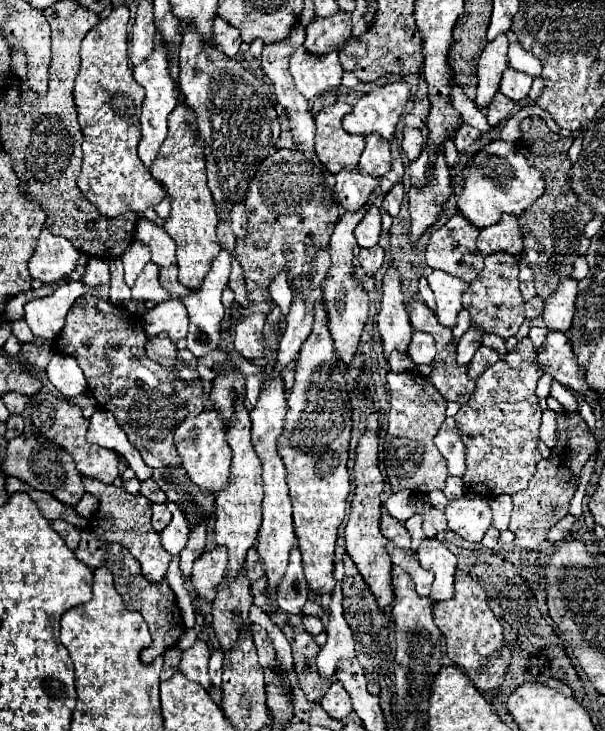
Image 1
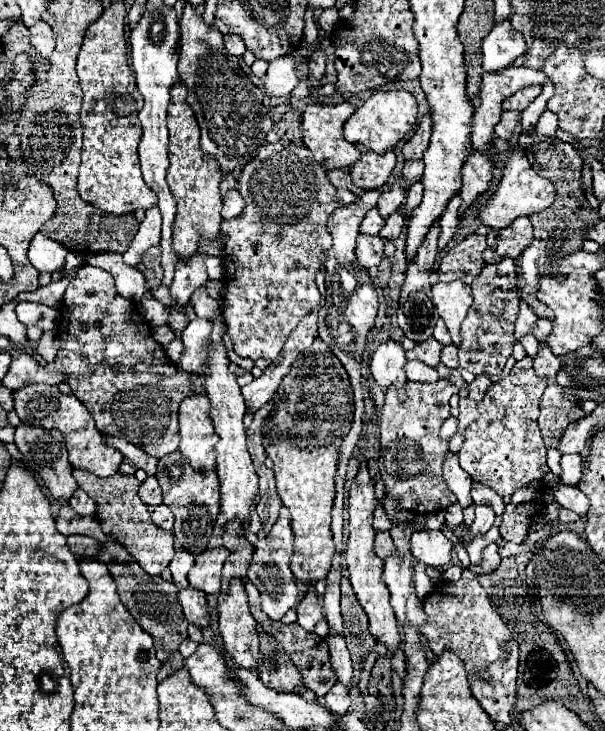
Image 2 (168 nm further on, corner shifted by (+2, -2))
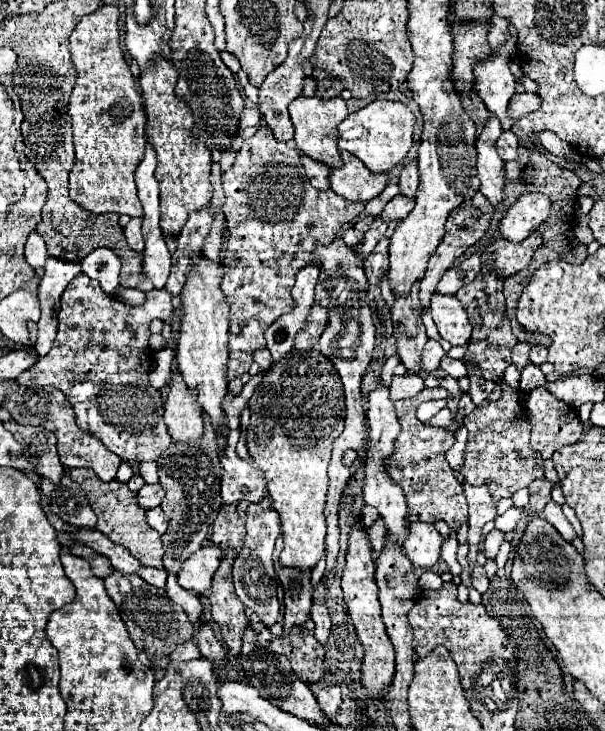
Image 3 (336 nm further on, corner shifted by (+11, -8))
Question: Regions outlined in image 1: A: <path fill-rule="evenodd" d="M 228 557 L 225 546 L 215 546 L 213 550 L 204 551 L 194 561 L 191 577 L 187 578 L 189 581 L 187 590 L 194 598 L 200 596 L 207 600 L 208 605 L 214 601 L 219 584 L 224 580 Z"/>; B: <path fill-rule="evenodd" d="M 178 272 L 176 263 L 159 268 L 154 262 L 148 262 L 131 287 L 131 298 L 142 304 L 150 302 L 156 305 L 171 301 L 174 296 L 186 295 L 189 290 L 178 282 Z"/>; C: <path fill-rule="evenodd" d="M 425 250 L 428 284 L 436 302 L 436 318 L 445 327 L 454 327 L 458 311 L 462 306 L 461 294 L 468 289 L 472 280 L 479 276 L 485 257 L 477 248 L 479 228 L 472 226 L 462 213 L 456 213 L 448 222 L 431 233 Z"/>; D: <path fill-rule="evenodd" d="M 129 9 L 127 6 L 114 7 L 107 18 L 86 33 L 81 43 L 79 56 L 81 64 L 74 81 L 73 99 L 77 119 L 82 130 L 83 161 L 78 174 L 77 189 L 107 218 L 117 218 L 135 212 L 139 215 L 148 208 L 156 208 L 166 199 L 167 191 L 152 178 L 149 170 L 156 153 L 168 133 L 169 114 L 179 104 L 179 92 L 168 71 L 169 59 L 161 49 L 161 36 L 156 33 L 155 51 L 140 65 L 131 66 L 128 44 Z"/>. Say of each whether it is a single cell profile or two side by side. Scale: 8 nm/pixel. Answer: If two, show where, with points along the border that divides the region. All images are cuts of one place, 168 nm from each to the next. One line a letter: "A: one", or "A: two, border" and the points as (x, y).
A: one
B: two, border (160, 268), (158, 270), (158, 280), (173, 296)
C: two, border (428, 270), (431, 268), (443, 269), (460, 277), (468, 285)
D: two, border (132, 66), (133, 79), (144, 90), (138, 120), (140, 138), (137, 153), (148, 168)

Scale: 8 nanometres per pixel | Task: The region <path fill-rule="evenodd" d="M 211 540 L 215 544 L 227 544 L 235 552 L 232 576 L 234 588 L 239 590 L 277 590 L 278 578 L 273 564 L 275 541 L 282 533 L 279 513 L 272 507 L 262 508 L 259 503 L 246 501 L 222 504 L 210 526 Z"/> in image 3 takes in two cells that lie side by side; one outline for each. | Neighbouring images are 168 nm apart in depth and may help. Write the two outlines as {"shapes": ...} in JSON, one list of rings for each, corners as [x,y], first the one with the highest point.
{"shapes":[[[[246,501],[222,504],[213,526],[210,526],[211,540],[215,544],[227,544],[227,548],[239,555],[244,543],[246,510],[249,506],[250,502]]],[[[250,503],[246,510],[245,538],[242,550],[234,558],[232,576],[234,588],[239,590],[277,590],[278,578],[273,564],[275,541],[282,533],[279,513],[272,507],[262,508],[259,503]]]]}

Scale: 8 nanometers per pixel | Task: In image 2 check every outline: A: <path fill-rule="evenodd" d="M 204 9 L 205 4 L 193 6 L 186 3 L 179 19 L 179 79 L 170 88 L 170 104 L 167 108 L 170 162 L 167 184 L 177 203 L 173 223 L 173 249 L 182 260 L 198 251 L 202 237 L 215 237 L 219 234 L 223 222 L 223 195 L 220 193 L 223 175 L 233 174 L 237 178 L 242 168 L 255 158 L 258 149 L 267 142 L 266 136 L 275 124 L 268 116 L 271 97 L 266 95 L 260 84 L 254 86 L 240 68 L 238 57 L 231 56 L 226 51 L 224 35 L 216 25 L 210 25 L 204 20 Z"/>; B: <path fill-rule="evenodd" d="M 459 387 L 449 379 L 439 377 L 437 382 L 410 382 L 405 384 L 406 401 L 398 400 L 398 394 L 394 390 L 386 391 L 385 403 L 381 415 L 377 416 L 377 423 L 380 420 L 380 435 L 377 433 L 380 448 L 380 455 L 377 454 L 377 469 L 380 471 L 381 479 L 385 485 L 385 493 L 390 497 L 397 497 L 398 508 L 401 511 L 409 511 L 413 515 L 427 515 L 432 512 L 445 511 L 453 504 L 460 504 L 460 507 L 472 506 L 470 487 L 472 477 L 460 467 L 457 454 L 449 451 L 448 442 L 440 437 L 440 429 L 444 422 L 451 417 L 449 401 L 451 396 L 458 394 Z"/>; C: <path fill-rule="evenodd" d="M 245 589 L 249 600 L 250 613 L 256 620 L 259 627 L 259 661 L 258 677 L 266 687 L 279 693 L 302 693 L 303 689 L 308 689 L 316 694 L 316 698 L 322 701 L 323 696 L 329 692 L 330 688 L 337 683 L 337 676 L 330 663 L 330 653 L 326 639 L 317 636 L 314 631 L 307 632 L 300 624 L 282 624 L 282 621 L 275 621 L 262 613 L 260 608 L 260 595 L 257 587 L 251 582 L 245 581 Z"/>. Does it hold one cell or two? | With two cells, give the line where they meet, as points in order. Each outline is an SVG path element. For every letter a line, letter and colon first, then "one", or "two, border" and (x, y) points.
A: two, border (178, 79), (185, 86), (186, 100), (199, 128), (201, 149), (214, 157), (222, 175)
B: two, border (449, 451), (442, 462), (442, 476), (445, 484), (455, 496), (457, 503)
C: two, border (259, 630), (268, 633), (282, 646), (300, 673), (305, 687)

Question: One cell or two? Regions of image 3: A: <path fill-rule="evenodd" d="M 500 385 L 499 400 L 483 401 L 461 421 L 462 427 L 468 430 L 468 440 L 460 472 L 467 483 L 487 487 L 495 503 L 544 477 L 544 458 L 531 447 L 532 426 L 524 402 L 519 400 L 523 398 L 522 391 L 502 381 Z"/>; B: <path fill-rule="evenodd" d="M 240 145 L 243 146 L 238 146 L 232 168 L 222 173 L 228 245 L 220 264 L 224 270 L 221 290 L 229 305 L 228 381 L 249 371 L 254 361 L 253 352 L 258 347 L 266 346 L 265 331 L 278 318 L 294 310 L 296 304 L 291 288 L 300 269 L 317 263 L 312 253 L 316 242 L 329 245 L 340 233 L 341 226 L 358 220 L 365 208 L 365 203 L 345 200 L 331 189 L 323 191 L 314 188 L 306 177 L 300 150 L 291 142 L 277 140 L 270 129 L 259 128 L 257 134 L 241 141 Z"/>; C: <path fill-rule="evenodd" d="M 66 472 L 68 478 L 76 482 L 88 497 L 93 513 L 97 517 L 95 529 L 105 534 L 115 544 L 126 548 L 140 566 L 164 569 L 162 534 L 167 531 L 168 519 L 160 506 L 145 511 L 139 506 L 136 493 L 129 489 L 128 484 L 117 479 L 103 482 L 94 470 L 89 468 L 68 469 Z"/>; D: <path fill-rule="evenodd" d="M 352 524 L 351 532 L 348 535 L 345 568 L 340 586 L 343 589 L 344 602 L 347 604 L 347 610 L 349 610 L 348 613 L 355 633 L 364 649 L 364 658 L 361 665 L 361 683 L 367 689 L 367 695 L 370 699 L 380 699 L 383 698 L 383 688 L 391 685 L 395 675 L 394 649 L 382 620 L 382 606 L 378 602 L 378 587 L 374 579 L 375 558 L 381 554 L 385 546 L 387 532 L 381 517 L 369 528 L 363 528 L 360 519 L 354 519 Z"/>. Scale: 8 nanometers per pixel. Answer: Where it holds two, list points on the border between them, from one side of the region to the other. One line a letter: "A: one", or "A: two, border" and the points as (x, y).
A: one
B: one
C: two, border (146, 511), (146, 523), (161, 535)
D: two, border (366, 528), (372, 554), (375, 557)

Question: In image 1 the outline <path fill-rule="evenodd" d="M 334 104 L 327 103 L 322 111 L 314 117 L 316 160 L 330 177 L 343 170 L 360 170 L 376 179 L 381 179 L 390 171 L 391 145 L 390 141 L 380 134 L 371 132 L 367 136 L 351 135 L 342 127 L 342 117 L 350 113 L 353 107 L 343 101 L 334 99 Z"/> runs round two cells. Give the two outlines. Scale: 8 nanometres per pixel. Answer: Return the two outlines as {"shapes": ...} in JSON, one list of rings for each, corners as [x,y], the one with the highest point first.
{"shapes":[[[[334,99],[334,104],[327,103],[322,111],[314,117],[315,121],[315,149],[316,160],[330,177],[343,170],[359,170],[359,161],[365,147],[365,137],[361,135],[351,135],[345,132],[342,127],[342,117],[350,113],[353,107],[343,101]]],[[[371,132],[365,136],[364,151],[360,156],[359,170],[376,179],[381,179],[390,171],[391,145],[390,141],[380,134]]]]}

